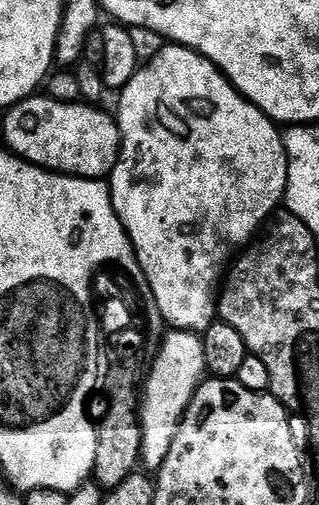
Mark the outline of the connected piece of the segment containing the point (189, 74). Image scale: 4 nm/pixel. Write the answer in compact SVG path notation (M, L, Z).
M168 43L163 47L167 48L161 49L148 64L146 61L136 72L135 77L118 93L119 112L117 111L117 119L123 145L119 148L117 166L111 171L109 187L113 210L117 214L117 218L121 218L127 237L131 239L131 244L135 248L135 257L139 259L144 280L149 282L155 304L159 307L160 316L172 329L202 334L209 330L211 324L216 323L217 289L224 279L225 265L236 253L250 245L259 229L284 203L287 194L289 166L287 165L287 153L283 151L283 132L280 131L274 120L269 119L256 104L246 100L233 87L231 81L217 65L205 59L200 52L195 52L191 48L184 48L182 44Z

